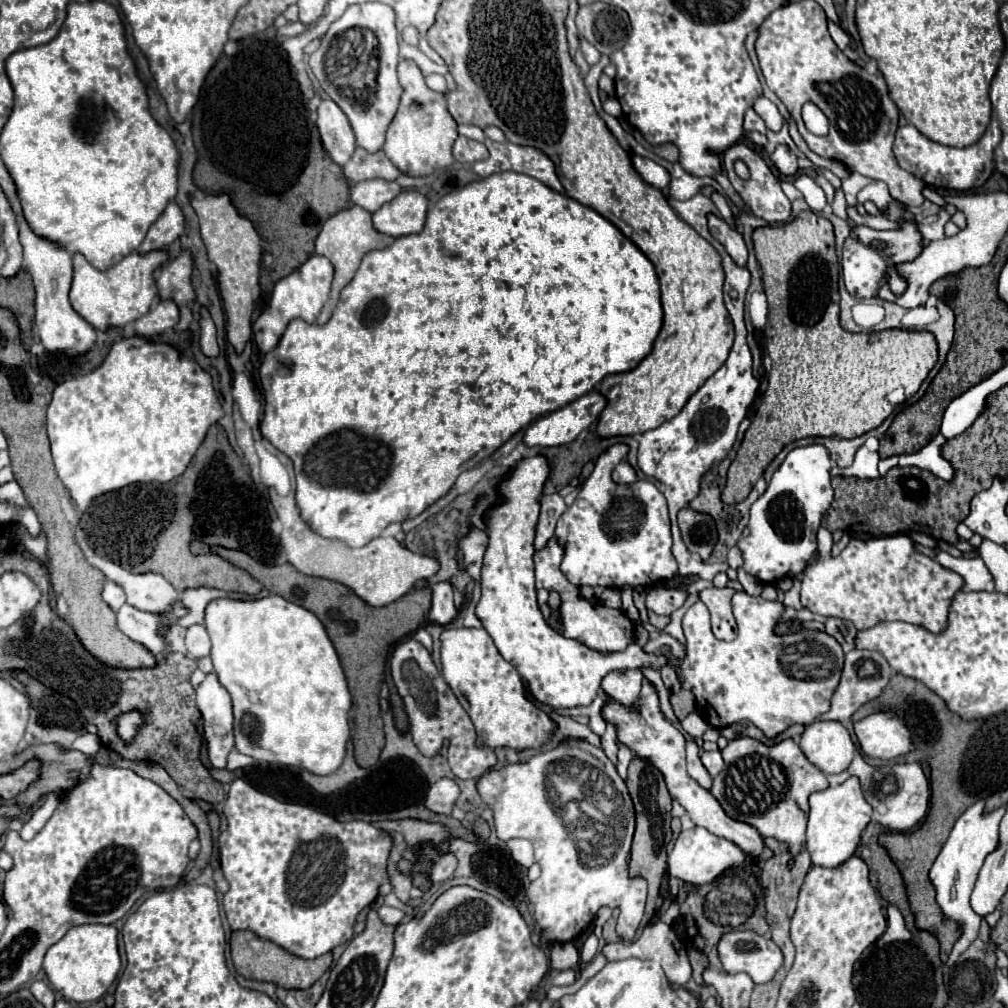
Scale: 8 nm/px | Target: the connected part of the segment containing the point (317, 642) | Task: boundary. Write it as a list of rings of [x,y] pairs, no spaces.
[[[269,595],[253,601],[211,601],[205,611],[205,629],[213,643],[211,661],[215,673],[233,701],[235,749],[255,761],[303,767],[315,775],[333,775],[345,757],[351,695],[337,651],[321,621],[311,611],[279,595]]]

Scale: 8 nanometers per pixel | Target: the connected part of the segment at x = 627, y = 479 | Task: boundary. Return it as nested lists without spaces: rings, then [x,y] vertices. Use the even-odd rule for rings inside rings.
[[[621,461],[615,471],[613,471],[613,481],[619,483],[619,485],[627,485],[627,483],[635,483],[637,481],[637,473],[635,469],[627,463],[627,461]]]

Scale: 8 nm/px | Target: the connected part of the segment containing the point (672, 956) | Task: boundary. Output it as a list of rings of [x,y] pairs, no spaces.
[[[673,901],[670,907],[659,916],[662,921],[657,921],[655,925],[647,925],[645,931],[643,931],[643,935],[637,941],[629,943],[629,945],[625,945],[625,943],[609,943],[609,945],[605,945],[605,949],[603,949],[605,957],[609,961],[621,961],[621,959],[629,959],[629,957],[637,957],[637,959],[659,959],[659,963],[661,963],[661,967],[663,967],[669,983],[683,987],[692,978],[692,968],[689,963],[687,951],[681,951],[681,949],[677,951],[677,943],[681,943],[681,941],[677,939],[677,935],[669,927],[679,915],[679,905],[676,901]]]

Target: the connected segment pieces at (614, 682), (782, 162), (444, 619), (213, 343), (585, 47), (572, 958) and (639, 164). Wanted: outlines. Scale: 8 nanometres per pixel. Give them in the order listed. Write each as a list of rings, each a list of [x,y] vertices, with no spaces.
[[[627,669],[627,671],[611,671],[603,677],[603,691],[623,705],[631,705],[637,701],[641,691],[643,673],[641,669]]]
[[[779,145],[773,155],[771,155],[773,165],[777,167],[777,171],[785,177],[795,177],[799,167],[797,167],[797,155],[787,147],[787,145]]]
[[[447,581],[433,585],[433,603],[429,611],[429,619],[437,625],[447,625],[455,619],[457,609],[453,605],[453,589]]]
[[[201,307],[199,311],[199,327],[201,327],[201,339],[199,339],[199,347],[203,351],[203,355],[207,357],[219,357],[219,343],[217,343],[217,329],[215,323],[209,315],[209,311],[205,307]]]
[[[579,39],[579,45],[581,45],[581,51],[583,51],[587,63],[589,63],[589,65],[595,65],[595,63],[599,61],[599,57],[601,57],[599,51],[597,51],[589,41],[585,41],[585,39]]]
[[[555,943],[551,947],[551,969],[563,971],[579,965],[579,951],[573,943]]]
[[[633,155],[631,157],[631,163],[635,167],[635,171],[641,175],[641,179],[645,183],[649,183],[651,187],[655,189],[665,189],[669,185],[669,173],[667,169],[663,169],[661,165],[657,165],[655,161],[651,159],[645,159],[645,157],[639,157],[639,155]]]

